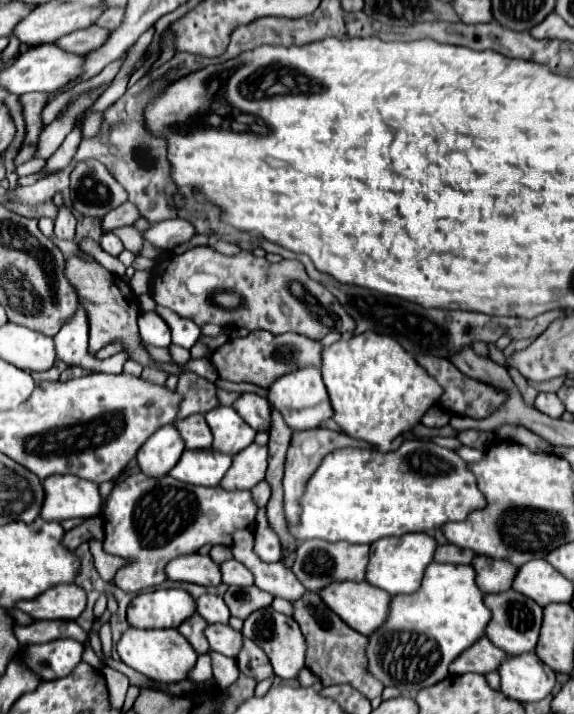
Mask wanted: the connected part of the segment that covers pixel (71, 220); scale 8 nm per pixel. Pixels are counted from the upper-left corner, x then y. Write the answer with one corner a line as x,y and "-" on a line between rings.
60,194
54,198
54,204
60,208
58,218
56,218
56,226
54,226
54,236
60,238
60,240
74,240
74,236
76,236
76,218
74,218
74,214
68,208
64,208
64,202
62,202

